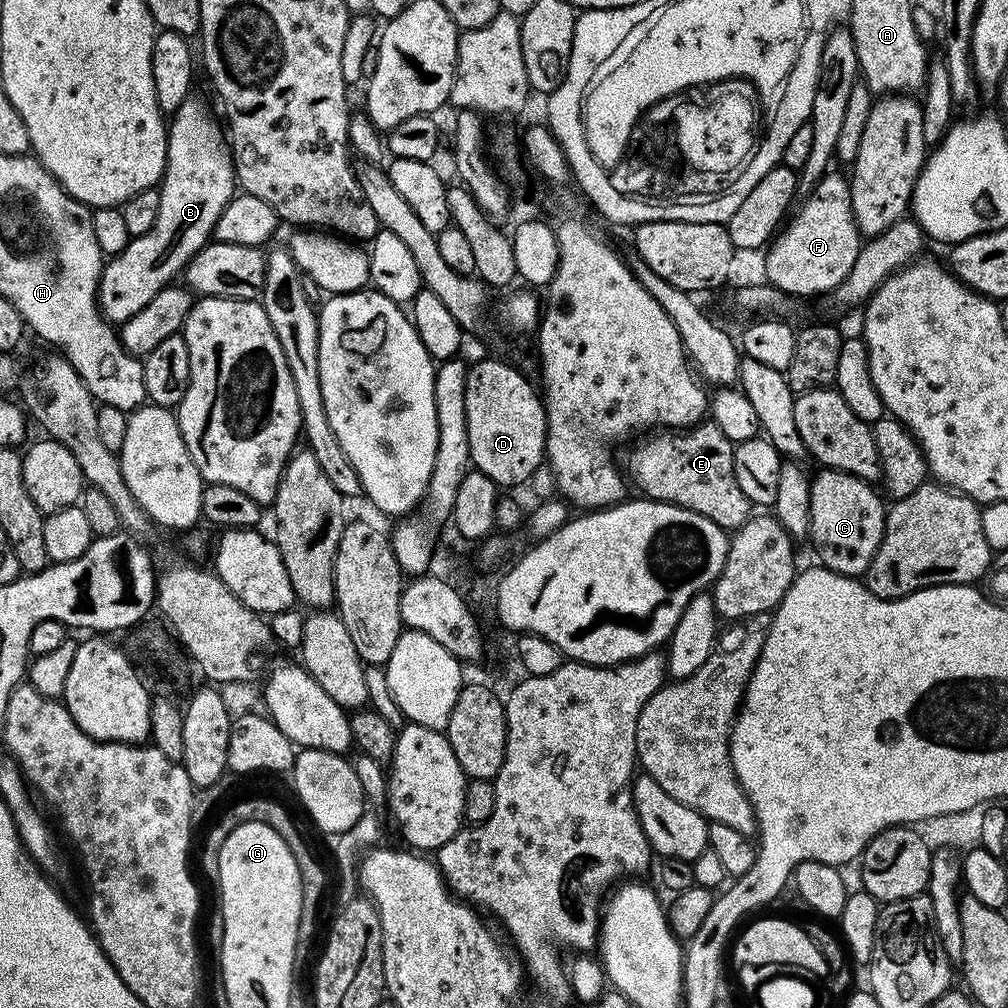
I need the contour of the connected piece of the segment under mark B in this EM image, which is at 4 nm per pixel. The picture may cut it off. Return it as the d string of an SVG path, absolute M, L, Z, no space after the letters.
M190 98L186 102L182 102L182 106L178 106L176 112L171 113L170 123L168 124L168 149L166 150L166 166L164 167L164 178L159 185L160 201L158 202L158 218L154 218L154 226L150 226L150 230L146 230L146 234L134 236L129 239L127 246L116 256L111 257L105 263L104 269L100 271L100 291L98 293L98 303L100 306L100 314L113 326L125 324L130 318L134 318L134 314L138 314L138 310L142 310L142 306L146 306L146 302L150 302L150 298L154 298L154 294L158 294L158 290L169 287L173 283L175 276L179 277L187 268L189 262L194 258L194 254L198 254L198 250L202 250L213 239L216 223L218 218L222 218L222 210L226 210L226 206L232 200L234 193L237 191L236 169L232 162L232 154L230 151L229 141L226 139L225 129L208 113L208 108L202 101L197 98Z

